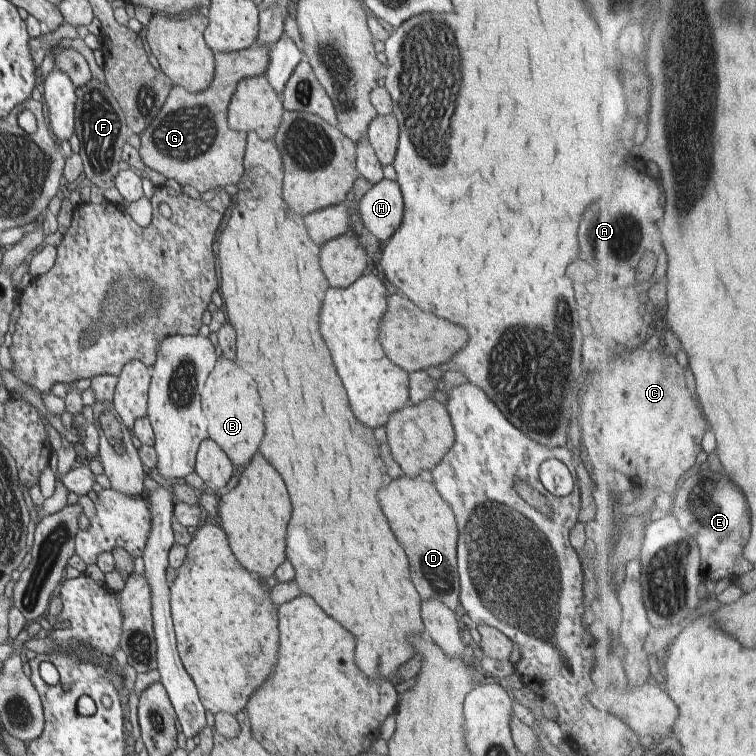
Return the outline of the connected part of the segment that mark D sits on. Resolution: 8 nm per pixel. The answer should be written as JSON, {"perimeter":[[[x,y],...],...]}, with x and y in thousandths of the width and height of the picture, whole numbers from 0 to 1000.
{"perimeter":[[[558,622],[556,632],[529,630],[500,651],[500,667],[511,680],[516,698],[542,738],[545,772],[558,795],[579,794],[602,808],[608,799],[604,749],[606,690],[595,667],[574,643],[571,624]]]}

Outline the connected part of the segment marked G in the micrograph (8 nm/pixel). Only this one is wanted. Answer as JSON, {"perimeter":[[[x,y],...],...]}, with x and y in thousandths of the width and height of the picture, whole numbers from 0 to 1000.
{"perimeter":[[[333,60],[317,67],[284,70],[284,98],[282,106],[267,122],[249,122],[241,114],[229,112],[209,153],[184,177],[184,209],[193,222],[233,238],[238,246],[254,246],[265,257],[278,251],[294,251],[296,246],[312,245],[323,230],[321,209],[325,198],[327,176],[304,172],[302,167],[303,134],[317,106],[351,98],[354,90],[356,61]]]}

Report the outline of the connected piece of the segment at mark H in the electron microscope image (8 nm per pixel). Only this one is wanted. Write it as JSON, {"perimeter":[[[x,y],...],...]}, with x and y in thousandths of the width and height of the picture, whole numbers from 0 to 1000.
{"perimeter":[[[505,237],[493,243],[475,266],[474,280],[476,283],[471,287],[471,300],[481,300],[501,319],[511,320],[529,302],[534,288],[534,262],[525,239]]]}

